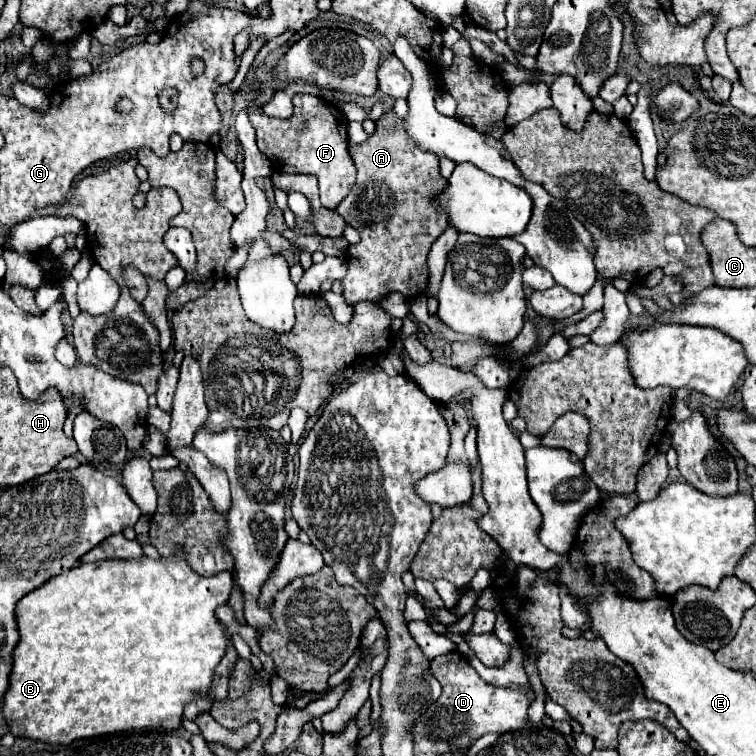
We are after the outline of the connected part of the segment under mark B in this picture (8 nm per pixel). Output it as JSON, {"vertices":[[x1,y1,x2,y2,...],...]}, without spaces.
{"vertices":[[182,547,176,549,170,557,160,559,148,559,142,555,140,559,106,559,98,563,80,563,78,567,60,573,44,587,38,587,36,591,30,591,24,599,20,599,20,605,16,605,16,617,18,617,18,629,20,629,20,643,14,649,14,665,10,673,10,685,4,697,4,719,10,725,10,733,14,737,28,737,44,743,60,743,68,745,74,739,82,737,94,737,94,735,109,735,110,733,143,732,146,729,174,730,182,723,182,709,186,703,196,701,200,697,206,697,214,683,214,669,224,657,224,651,230,641,230,633,222,621,216,617,216,609,220,605,228,603,228,595,232,591,232,573,222,571,212,577,198,575,186,561,186,553]]}

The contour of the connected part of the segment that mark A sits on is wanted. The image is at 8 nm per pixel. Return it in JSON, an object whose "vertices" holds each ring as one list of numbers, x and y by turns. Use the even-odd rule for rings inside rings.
{"vertices":[[394,113,382,115,376,131,360,145,352,145,358,181,336,211,360,233,360,243,348,247,348,275,342,295,348,303,378,303,390,293,412,299,424,293,428,277,428,251,448,225,448,213,438,207,436,197,448,187,440,175,438,157,422,151,408,139,402,119]]}

